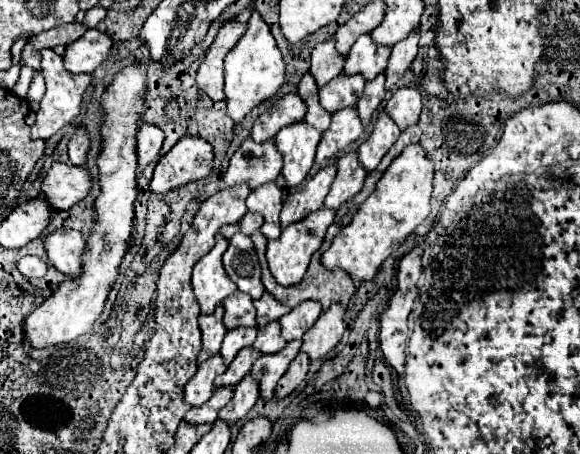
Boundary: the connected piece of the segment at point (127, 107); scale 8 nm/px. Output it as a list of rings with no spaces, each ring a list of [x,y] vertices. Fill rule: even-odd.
[[[125,67],[123,71],[117,73],[115,81],[107,87],[105,95],[103,95],[103,151],[99,157],[99,175],[101,175],[101,195],[95,199],[95,227],[93,233],[87,239],[87,247],[89,251],[83,257],[83,273],[79,279],[67,279],[61,283],[61,287],[57,287],[57,291],[47,297],[27,319],[25,319],[25,337],[29,341],[29,345],[33,349],[47,349],[53,345],[65,345],[69,341],[75,341],[77,337],[89,333],[93,329],[95,319],[101,315],[103,311],[103,303],[117,279],[117,269],[119,263],[127,251],[127,241],[131,235],[131,245],[135,241],[135,231],[133,231],[133,203],[137,197],[137,171],[141,173],[161,151],[163,145],[163,131],[151,123],[143,123],[141,127],[139,123],[139,115],[143,113],[143,91],[145,91],[145,67]]]

